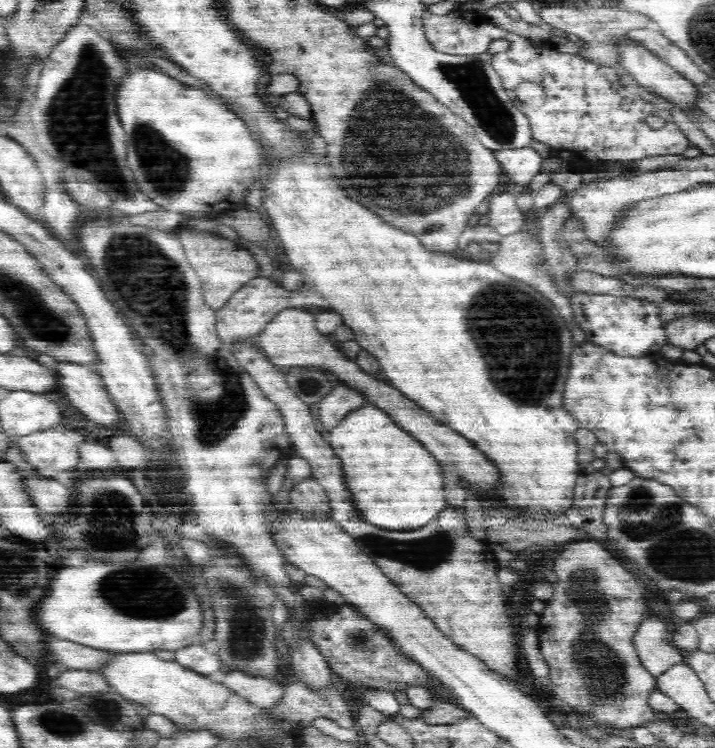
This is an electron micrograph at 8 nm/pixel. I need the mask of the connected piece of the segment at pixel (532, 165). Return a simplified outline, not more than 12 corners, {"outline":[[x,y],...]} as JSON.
{"outline":[[531,147],[494,150],[513,184],[529,186],[543,159]]}

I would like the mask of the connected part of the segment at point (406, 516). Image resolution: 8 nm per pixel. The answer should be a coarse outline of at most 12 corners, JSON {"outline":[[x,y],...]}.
{"outline":[[380,409],[326,439],[360,521],[414,531],[446,508],[440,464]]}

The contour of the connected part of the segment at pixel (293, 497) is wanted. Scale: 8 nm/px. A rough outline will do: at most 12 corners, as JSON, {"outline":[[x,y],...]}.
{"outline":[[317,479],[299,482],[289,500],[305,510],[330,514],[329,497]]}

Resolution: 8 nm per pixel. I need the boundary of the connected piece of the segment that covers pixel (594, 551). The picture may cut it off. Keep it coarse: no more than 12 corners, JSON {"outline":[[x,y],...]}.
{"outline":[[598,540],[548,566],[548,690],[607,731],[668,718],[640,582]]}

